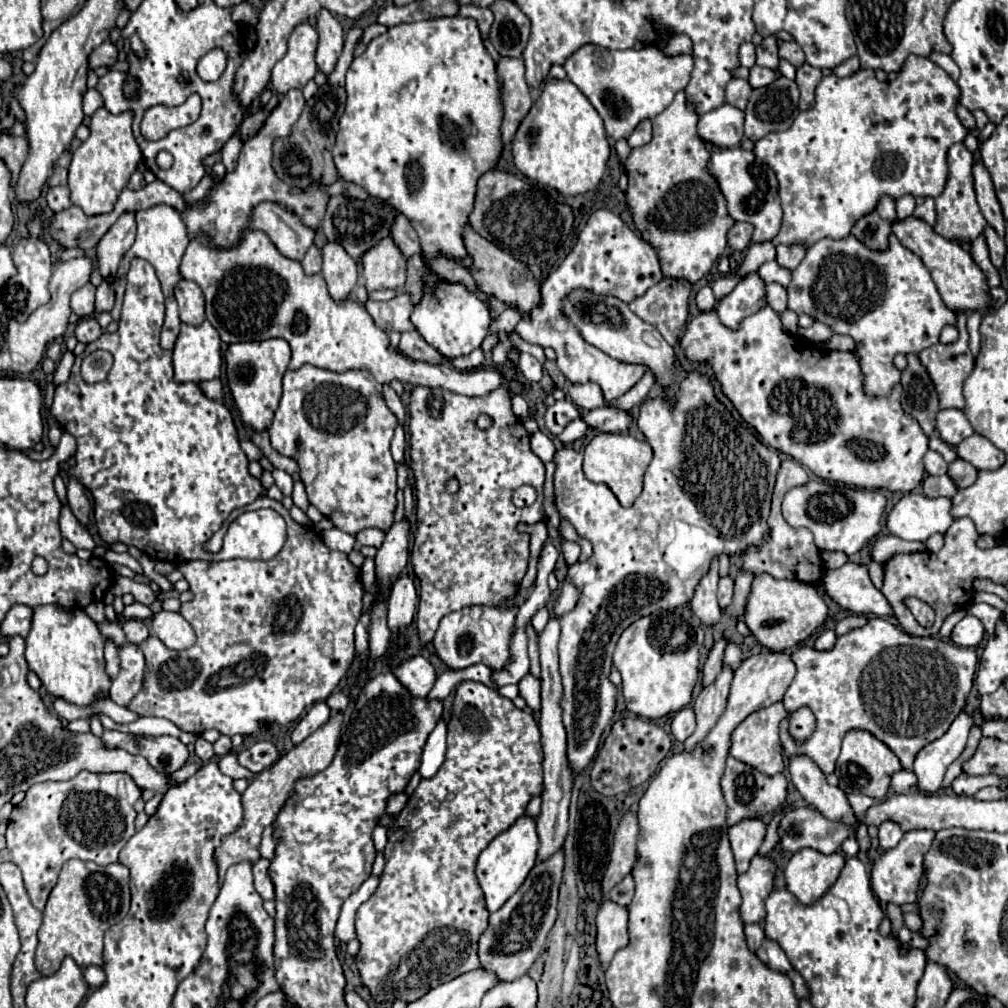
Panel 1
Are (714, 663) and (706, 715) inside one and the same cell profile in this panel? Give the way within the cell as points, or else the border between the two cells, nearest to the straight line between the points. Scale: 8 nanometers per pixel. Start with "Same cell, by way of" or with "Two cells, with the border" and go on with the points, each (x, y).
Two cells, with the border (699, 688), (707, 687), (713, 684), (713, 682), (715, 682), (715, 680), (717, 679), (717, 676), (721, 673), (721, 670), (723, 669), (724, 665)

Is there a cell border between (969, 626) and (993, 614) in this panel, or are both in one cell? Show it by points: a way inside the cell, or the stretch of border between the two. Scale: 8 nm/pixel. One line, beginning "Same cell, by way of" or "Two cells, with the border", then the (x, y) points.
Two cells, with the border (966, 615), (971, 615), (975, 616), (975, 618), (978, 618), (983, 623), (986, 632)

